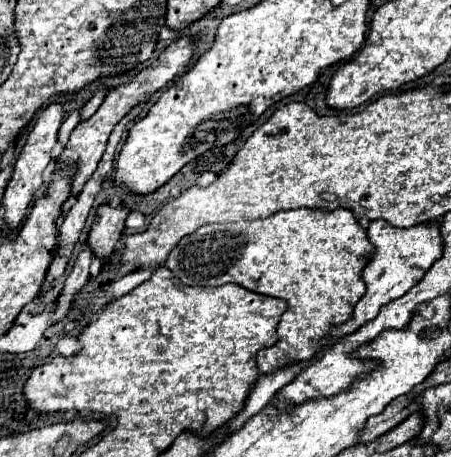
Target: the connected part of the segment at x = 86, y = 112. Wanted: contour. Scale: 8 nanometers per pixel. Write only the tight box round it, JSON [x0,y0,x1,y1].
[81,85,106,121]

